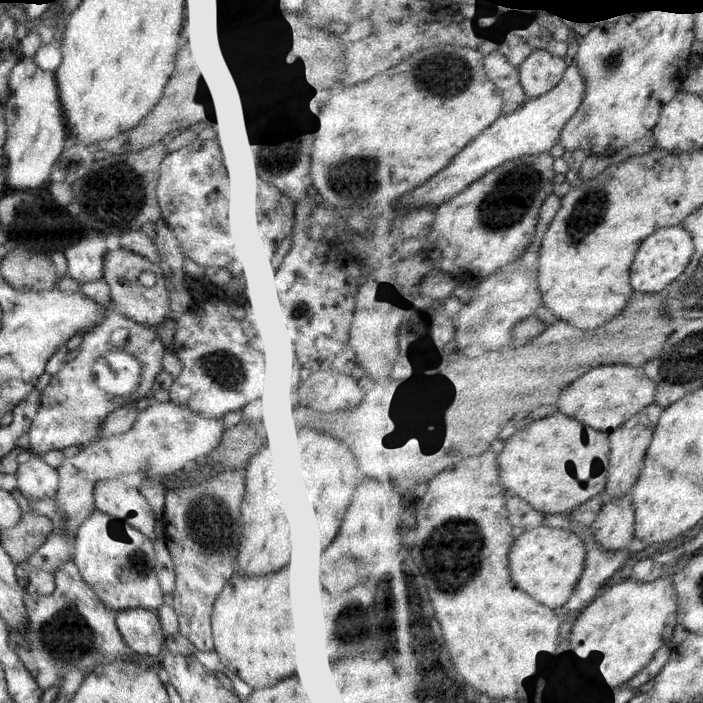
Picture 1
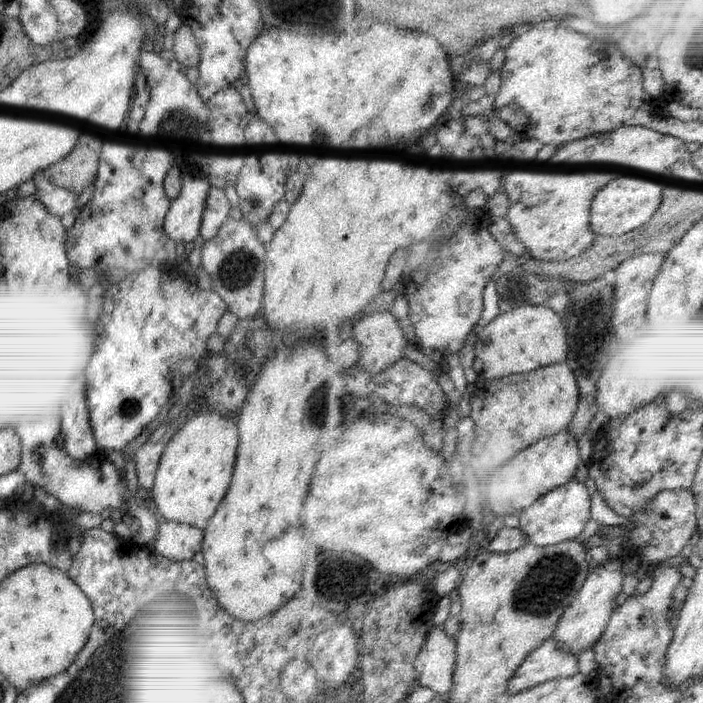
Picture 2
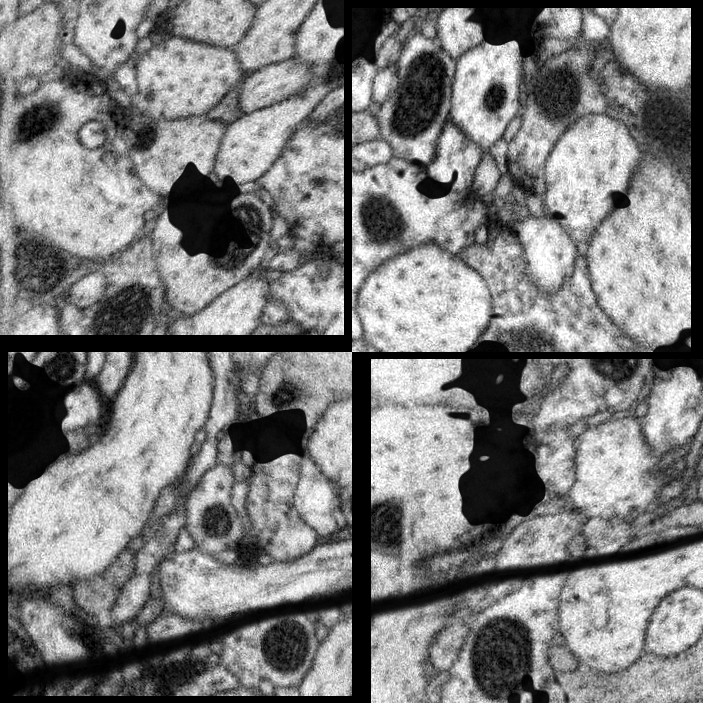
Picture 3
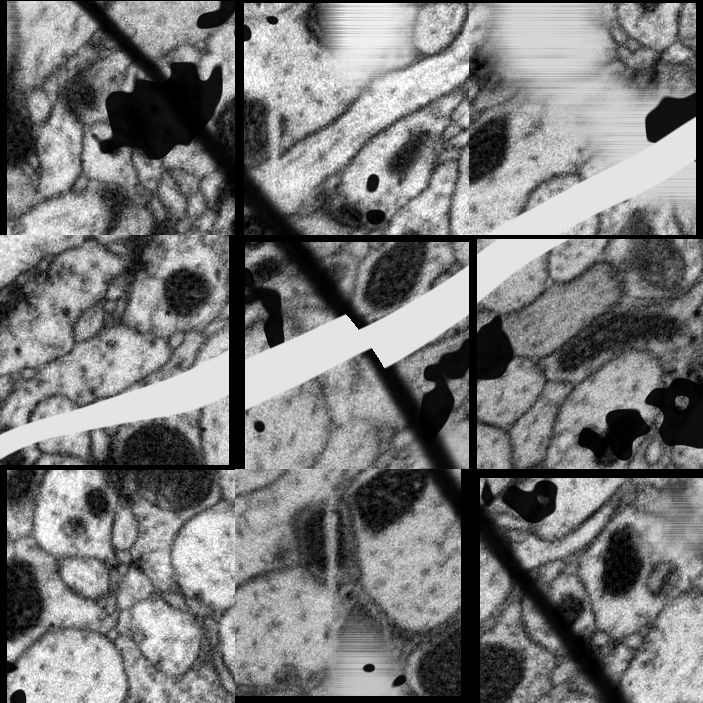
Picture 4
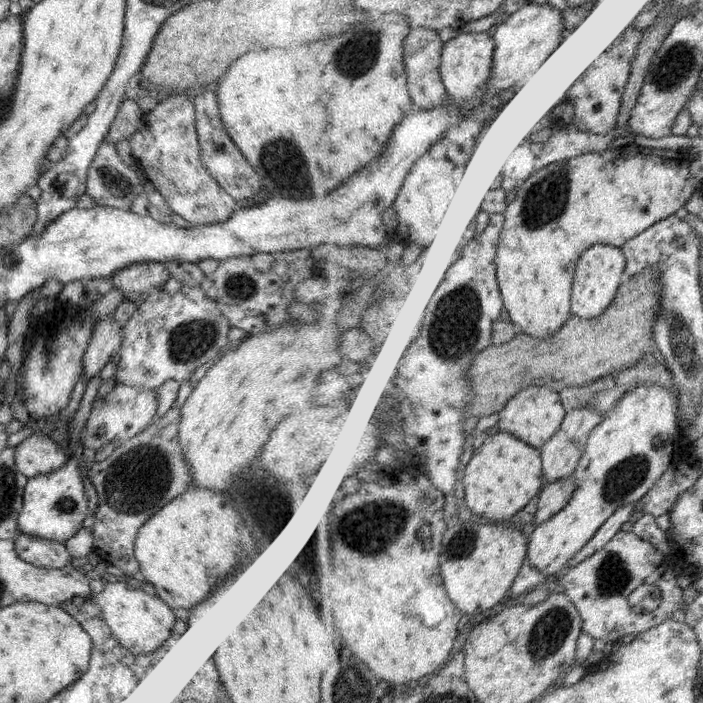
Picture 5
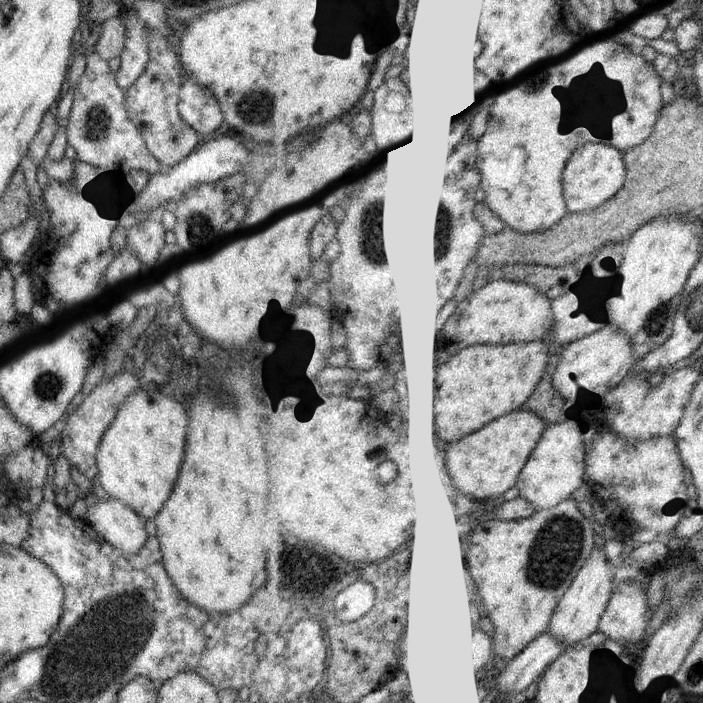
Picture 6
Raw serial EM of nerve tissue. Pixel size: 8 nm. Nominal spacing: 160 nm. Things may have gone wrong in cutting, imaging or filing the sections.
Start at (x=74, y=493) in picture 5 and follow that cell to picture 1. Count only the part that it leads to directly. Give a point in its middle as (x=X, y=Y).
(x=117, y=564)

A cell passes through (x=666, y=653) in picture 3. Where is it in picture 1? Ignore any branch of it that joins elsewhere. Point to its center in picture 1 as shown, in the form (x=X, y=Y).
(x=664, y=256)

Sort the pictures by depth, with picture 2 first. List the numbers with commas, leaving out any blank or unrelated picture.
2, 6, 3, 5, 4, 1

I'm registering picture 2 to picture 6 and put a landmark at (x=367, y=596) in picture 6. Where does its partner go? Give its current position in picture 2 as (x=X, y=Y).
(x=400, y=617)

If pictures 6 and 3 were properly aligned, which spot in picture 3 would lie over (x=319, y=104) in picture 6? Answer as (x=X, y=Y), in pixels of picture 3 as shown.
(x=451, y=530)

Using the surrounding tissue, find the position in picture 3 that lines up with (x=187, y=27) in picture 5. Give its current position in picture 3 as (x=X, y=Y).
(x=286, y=362)

